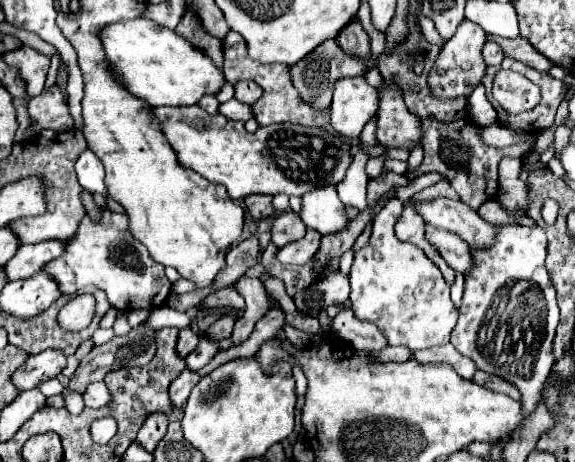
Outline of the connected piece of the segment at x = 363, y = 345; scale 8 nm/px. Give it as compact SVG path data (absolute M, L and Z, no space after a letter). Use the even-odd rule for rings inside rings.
M344 306L332 318L332 332L354 350L382 350L386 346L386 338L376 324L356 320L354 312Z

